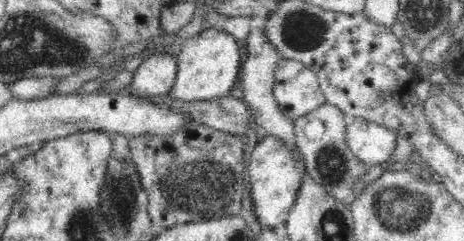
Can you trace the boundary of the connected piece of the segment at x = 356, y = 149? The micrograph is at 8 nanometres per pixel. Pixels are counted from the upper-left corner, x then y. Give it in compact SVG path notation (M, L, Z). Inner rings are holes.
M361 118L349 119L345 141L351 153L368 169L389 161L397 144L397 132Z

